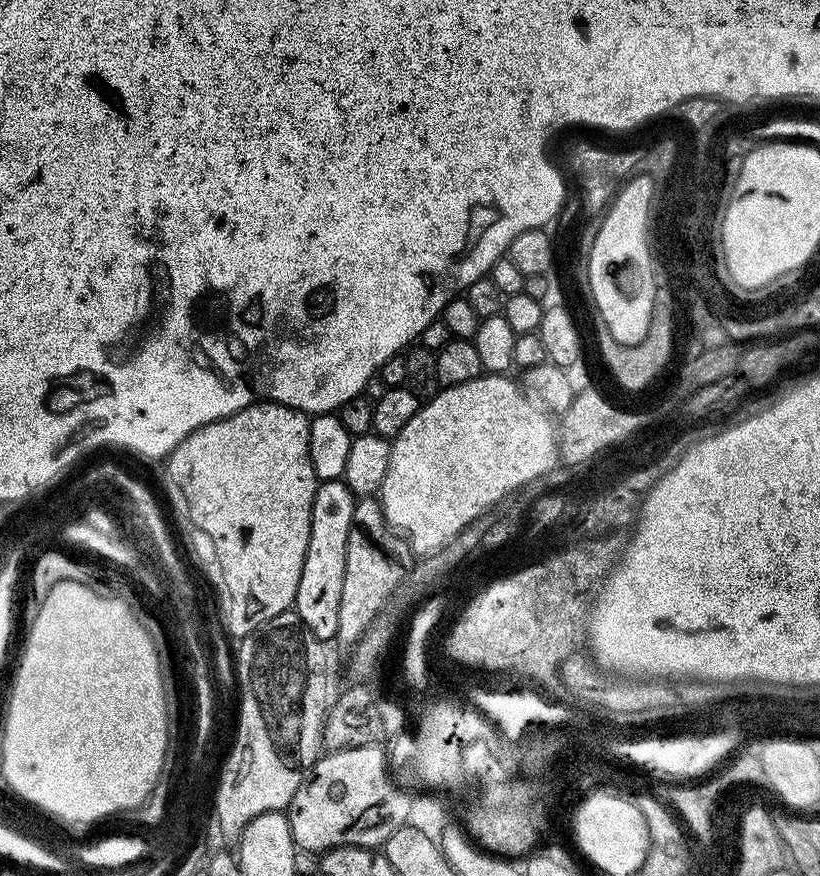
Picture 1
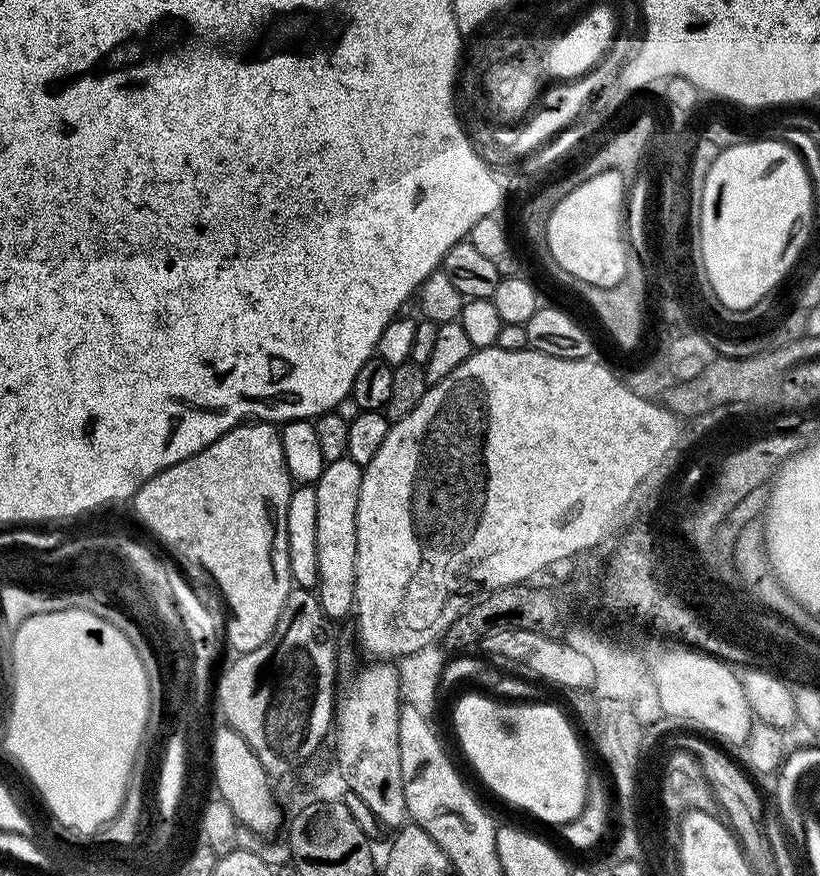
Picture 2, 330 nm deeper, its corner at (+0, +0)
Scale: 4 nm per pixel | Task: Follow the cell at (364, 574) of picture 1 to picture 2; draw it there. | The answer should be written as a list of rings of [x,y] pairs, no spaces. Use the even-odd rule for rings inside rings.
[[[368,662],[365,668],[360,668],[352,676],[348,685],[343,685],[334,705],[334,740],[336,736],[335,767],[346,778],[349,792],[358,794],[366,806],[370,806],[370,814],[385,829],[396,830],[409,819],[406,806],[406,790],[402,782],[402,754],[398,746],[398,722],[402,707],[400,678],[397,665],[392,662]]]

